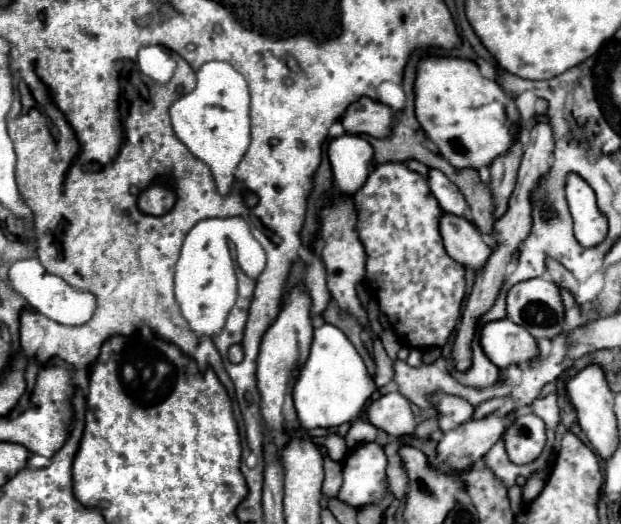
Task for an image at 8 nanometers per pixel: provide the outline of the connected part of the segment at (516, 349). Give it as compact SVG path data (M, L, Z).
M508 318L486 322L480 330L480 346L486 358L498 368L530 362L538 356L538 348L530 332Z

